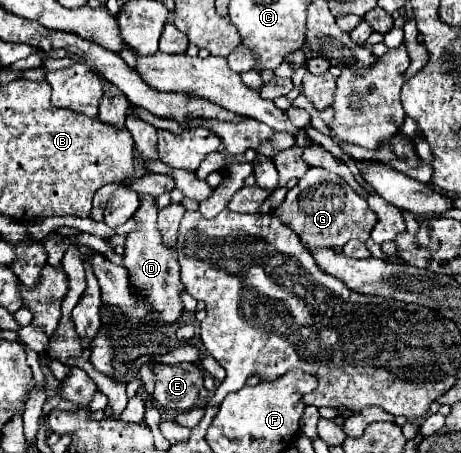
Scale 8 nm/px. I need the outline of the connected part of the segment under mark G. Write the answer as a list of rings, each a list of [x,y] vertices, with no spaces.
[[[310,168],[294,188],[288,190],[286,200],[274,210],[274,216],[290,226],[308,250],[316,248],[340,248],[348,240],[368,240],[374,224],[378,222],[376,212],[372,212],[362,196],[358,196],[344,178],[324,170]]]

